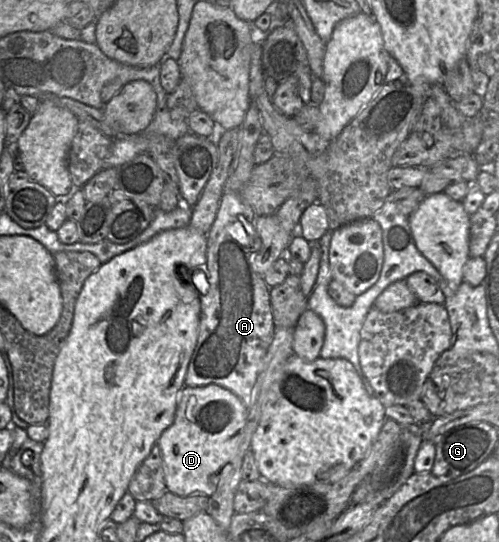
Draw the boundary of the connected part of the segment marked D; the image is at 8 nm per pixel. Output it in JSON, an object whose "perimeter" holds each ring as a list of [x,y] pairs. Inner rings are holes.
{"perimeter":[[[215,384],[207,386],[184,386],[178,397],[174,422],[160,436],[160,446],[167,490],[179,496],[205,495],[211,497],[216,491],[220,474],[236,454],[240,436],[246,423],[248,409],[230,390]]]}

